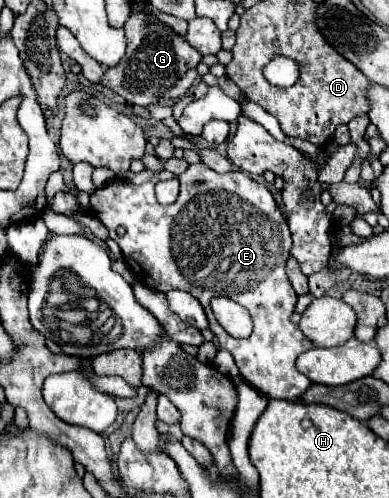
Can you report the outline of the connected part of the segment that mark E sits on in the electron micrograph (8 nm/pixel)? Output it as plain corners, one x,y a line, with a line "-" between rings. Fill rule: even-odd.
191,164
179,176
181,192
175,204
161,206
155,198
155,184
159,180
171,180
171,178
173,174
165,170
157,172
149,182
143,182
139,186
115,178
91,194
91,210
107,226
109,236
119,244
127,266
135,272
135,276
143,284
161,292
185,290
203,304
203,310
209,318
209,330
217,336
219,348
225,348
233,354
241,376
255,390
259,390
267,398
281,398
291,402
299,400
301,394
305,394
307,388
311,386
311,380
295,368
295,360
299,354
315,346
289,318
295,312
295,302
297,302
297,294
285,272
285,262
291,250
291,232
277,202
273,202
273,194
261,182
253,180
249,174
241,170
219,174
205,164
-
197,180
201,180
203,184
195,186
-
117,226
125,226
127,234
123,238
115,234
-
215,296
227,296
237,304
241,304
243,308
247,308
253,320
253,332
249,338
237,340
233,336
227,336
225,328
215,320
215,314
209,306
211,298

